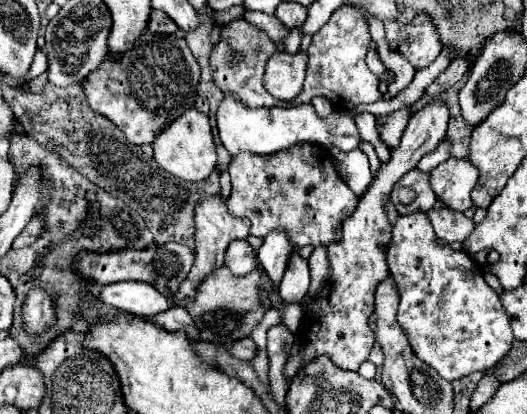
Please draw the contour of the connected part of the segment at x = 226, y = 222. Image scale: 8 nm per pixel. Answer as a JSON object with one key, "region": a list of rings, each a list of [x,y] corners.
{"region":[[[220,194],[200,200],[200,204],[196,204],[196,208],[194,208],[194,264],[192,264],[188,278],[178,286],[174,300],[192,296],[196,286],[200,284],[200,280],[204,280],[204,276],[208,276],[208,272],[212,272],[214,268],[222,266],[224,248],[228,246],[228,242],[232,242],[236,238],[246,238],[246,236],[248,236],[248,220],[232,216],[228,212],[226,200]]]}

